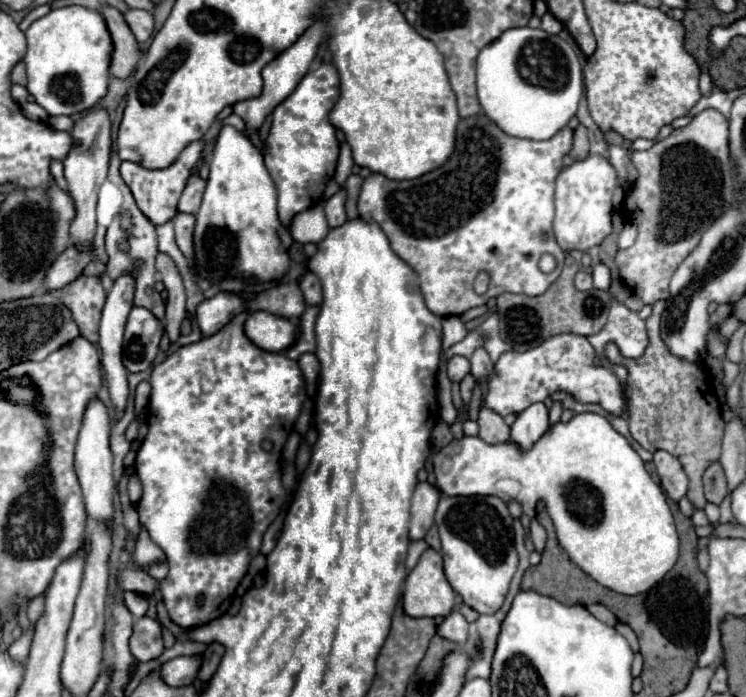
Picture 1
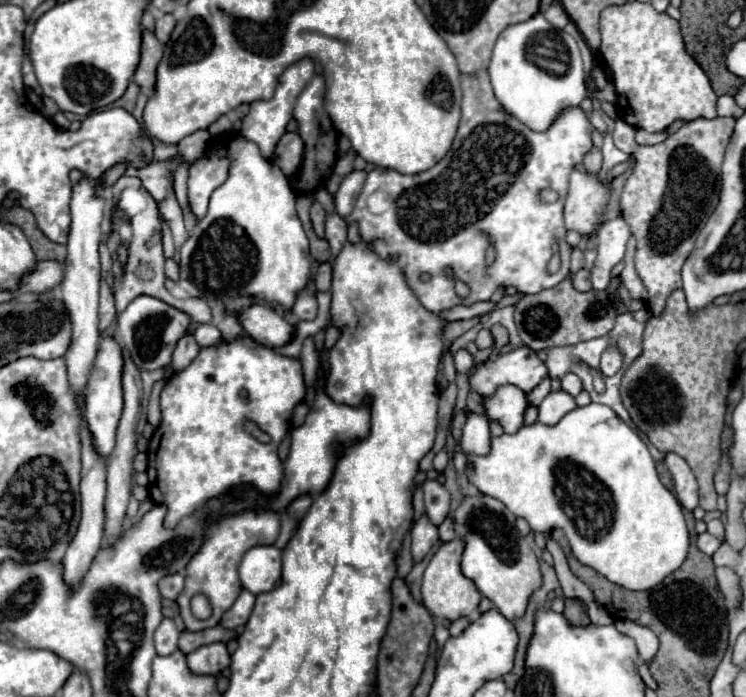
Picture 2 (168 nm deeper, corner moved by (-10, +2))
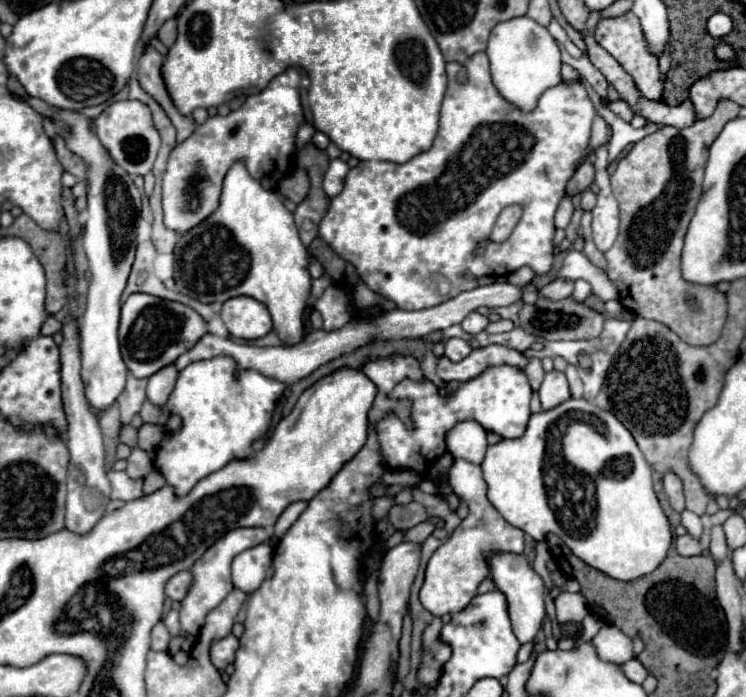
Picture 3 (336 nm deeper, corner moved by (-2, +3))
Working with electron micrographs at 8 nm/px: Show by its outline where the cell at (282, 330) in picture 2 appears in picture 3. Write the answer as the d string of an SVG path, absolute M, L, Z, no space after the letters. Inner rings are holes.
M234 297L222 305L220 317L232 337L260 339L272 331L268 309L252 297Z

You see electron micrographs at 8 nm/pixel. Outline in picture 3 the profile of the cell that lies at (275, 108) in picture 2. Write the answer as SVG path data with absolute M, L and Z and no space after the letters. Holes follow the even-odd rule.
M288 67L274 77L270 85L250 95L244 105L226 117L208 117L204 125L198 125L194 133L176 145L168 157L168 167L162 183L162 207L164 223L176 233L186 233L200 221L204 221L216 207L222 191L222 179L236 161L244 161L250 175L258 179L266 189L276 189L278 181L288 173L294 135L304 121L300 103L300 73Z

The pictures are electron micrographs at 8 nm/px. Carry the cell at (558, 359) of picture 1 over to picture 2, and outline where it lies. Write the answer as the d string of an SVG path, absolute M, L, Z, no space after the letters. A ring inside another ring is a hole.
M514 348L504 354L498 354L496 360L486 360L474 368L468 376L470 388L480 396L492 396L498 386L514 384L524 392L530 392L542 378L548 376L548 370L536 352L530 348Z

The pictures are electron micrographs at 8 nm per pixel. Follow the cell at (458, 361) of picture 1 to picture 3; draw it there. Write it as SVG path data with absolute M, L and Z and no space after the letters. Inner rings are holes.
M448 339L446 341L446 357L450 361L462 361L466 355L470 355L472 347L464 339Z

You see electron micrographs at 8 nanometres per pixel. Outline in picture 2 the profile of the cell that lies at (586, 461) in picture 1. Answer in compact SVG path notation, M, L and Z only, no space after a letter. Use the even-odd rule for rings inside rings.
M588 404L588 406L578 406L574 408L572 412L564 414L564 418L554 424L554 426L546 426L546 424L540 424L540 422L534 422L530 426L522 426L516 434L502 434L498 438L492 438L492 452L488 456L468 456L468 478L470 478L470 484L474 484L482 494L486 496L492 496L500 502L506 504L506 508L518 516L518 518L524 518L530 528L534 532L540 532L540 534L548 534L552 528L560 528L564 530L572 550L574 550L574 556L594 568L596 572L600 572L602 576L606 576L610 582L614 584L620 584L628 590L648 590L648 588L654 588L656 584L660 584L670 572L678 570L680 564L686 560L686 554L688 554L688 528L686 528L686 522L684 522L684 516L682 516L682 508L678 504L678 500L674 498L672 492L668 492L658 474L656 474L656 464L648 452L648 446L642 442L642 438L624 422L620 420L612 408L604 406L604 404Z

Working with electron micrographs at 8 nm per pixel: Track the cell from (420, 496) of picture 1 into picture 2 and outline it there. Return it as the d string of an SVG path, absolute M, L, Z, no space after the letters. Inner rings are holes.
M422 516L414 526L412 526L412 560L420 562L430 548L438 542L438 528L430 524L426 516Z

